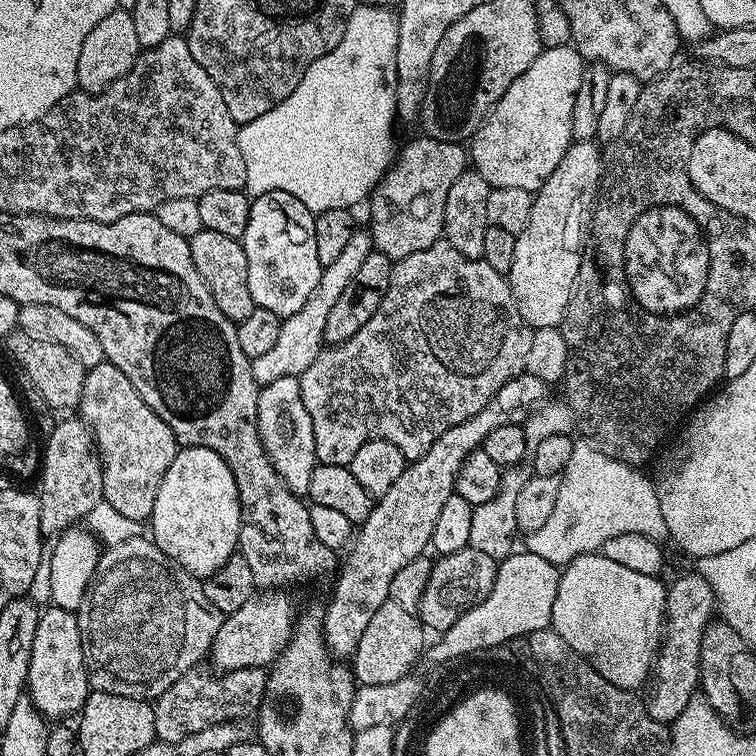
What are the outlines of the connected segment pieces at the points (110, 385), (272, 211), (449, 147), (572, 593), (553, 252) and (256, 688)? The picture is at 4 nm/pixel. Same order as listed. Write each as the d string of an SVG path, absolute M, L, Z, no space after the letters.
M107 362L85 371L78 416L92 433L100 456L103 503L114 506L126 518L147 521L154 510L154 498L158 498L158 486L176 457L176 435L146 406L130 378Z
M270 190L259 193L250 206L250 220L246 222L246 230L242 243L246 250L246 274L250 282L250 298L254 298L256 307L274 310L281 318L294 314L306 306L306 298L314 294L314 286L318 286L321 264L318 262L318 245L314 243L314 226L316 216L294 194L286 194L282 190Z
M423 134L417 136L417 140L410 141L401 152L399 149L388 171L372 189L372 195L366 204L368 220L372 223L372 228L370 227L372 247L375 251L386 254L393 262L410 254L418 254L426 250L426 246L441 239L444 230L446 194L450 194L450 186L454 186L454 178L461 176L470 164L470 156L464 144L442 142Z
M601 554L576 556L563 565L551 629L606 682L629 690L647 685L666 632L668 589L659 575L640 574Z
M591 140L573 142L562 154L562 162L554 169L554 174L546 178L546 182L532 197L530 222L526 222L526 230L516 236L514 246L514 266L510 266L507 274L508 285L512 288L514 302L528 327L560 328L564 323L564 315L572 297L572 288L582 267L582 253L586 248L586 229L594 211L596 197L600 190L602 179L602 152Z
M243 668L229 672L200 672L193 670L182 674L170 690L166 690L154 700L154 726L156 740L162 742L182 742L182 738L190 738L190 734L198 734L198 730L206 730L206 726L214 726L222 722L244 722L244 719L255 717L261 702L264 700L264 689L268 686L268 674L263 668Z

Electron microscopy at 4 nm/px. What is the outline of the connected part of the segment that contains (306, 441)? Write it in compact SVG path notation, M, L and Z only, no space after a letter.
M299 376L278 378L278 382L263 385L258 398L258 434L274 470L278 470L278 478L286 482L293 494L301 498L307 497L310 490L310 474L314 474L317 466L316 451L314 450L314 426L310 426L310 414L306 414L306 406L302 406L302 390Z

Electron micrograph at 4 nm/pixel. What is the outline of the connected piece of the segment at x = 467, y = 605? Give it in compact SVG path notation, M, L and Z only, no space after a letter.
M464 548L458 550L457 553L451 553L449 556L441 555L439 559L433 563L430 570L430 578L426 582L426 590L422 590L422 598L418 609L418 619L425 629L432 628L436 634L441 634L448 627L453 626L454 622L459 620L460 615L466 614L476 603L482 602L491 592L494 586L496 570L498 562L494 558L490 558L490 554L482 554L482 550L474 550L473 548Z

